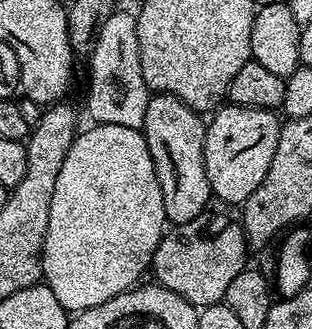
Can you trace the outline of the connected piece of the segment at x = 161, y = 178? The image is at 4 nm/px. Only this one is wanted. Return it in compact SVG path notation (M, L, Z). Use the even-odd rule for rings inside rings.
M153 93L146 107L142 133L154 160L158 184L162 188L165 219L176 228L197 221L201 217L199 214L208 210L208 201L214 197L204 163L206 122L200 118L203 117L197 111L169 94Z

